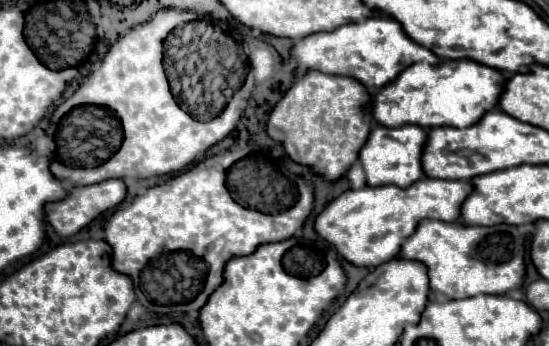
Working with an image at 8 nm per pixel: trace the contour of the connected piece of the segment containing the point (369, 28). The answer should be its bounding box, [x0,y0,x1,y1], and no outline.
[291,16,439,88]

